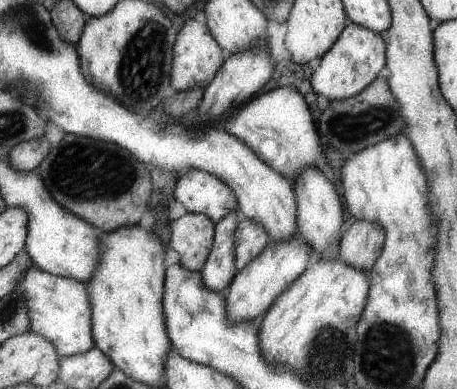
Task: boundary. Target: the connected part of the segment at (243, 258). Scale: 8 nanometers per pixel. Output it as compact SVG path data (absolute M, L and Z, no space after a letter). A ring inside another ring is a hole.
M241 217L237 225L235 239L235 259L238 269L248 266L271 241L263 225L244 217Z

